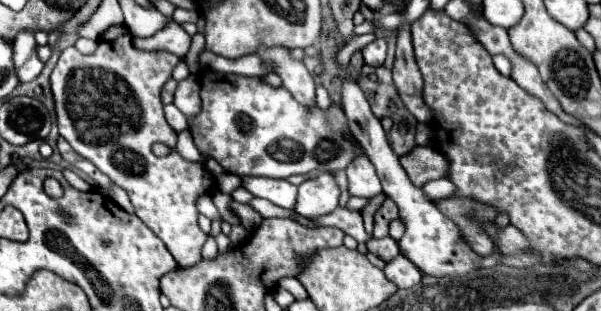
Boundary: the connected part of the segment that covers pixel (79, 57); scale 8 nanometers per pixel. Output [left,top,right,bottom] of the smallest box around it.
[50,26,216,266]

